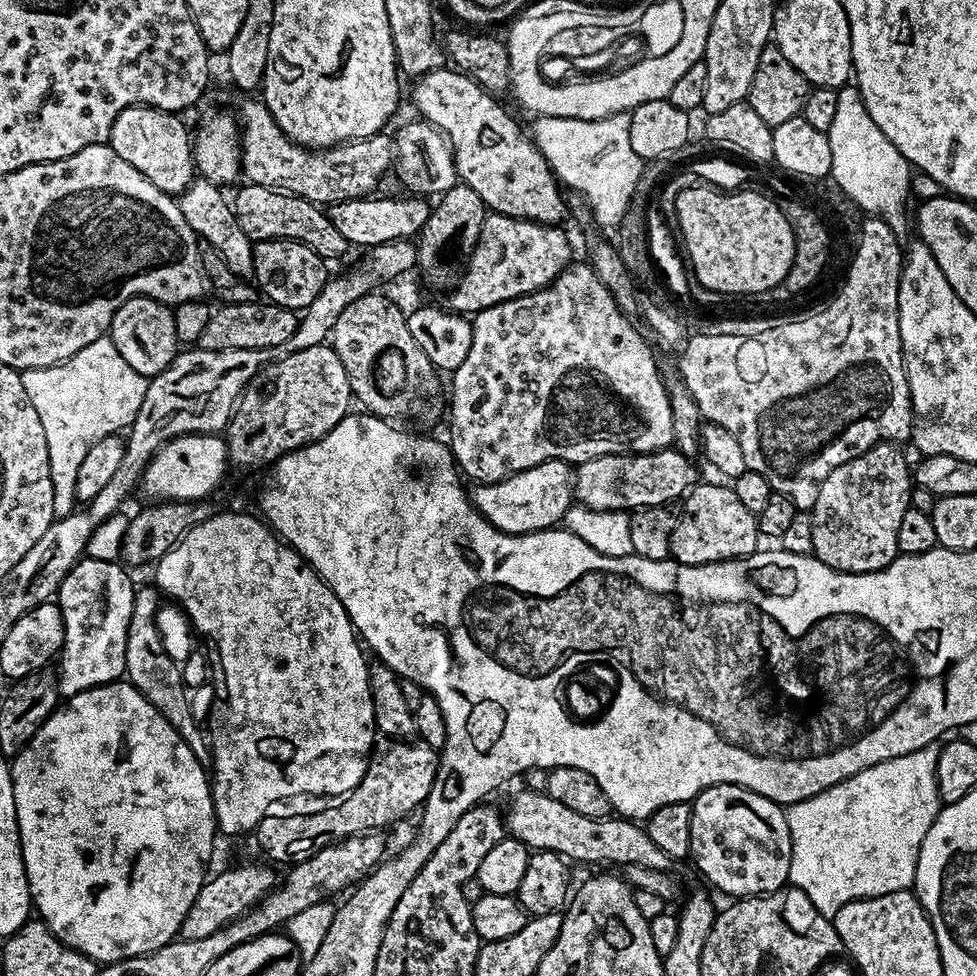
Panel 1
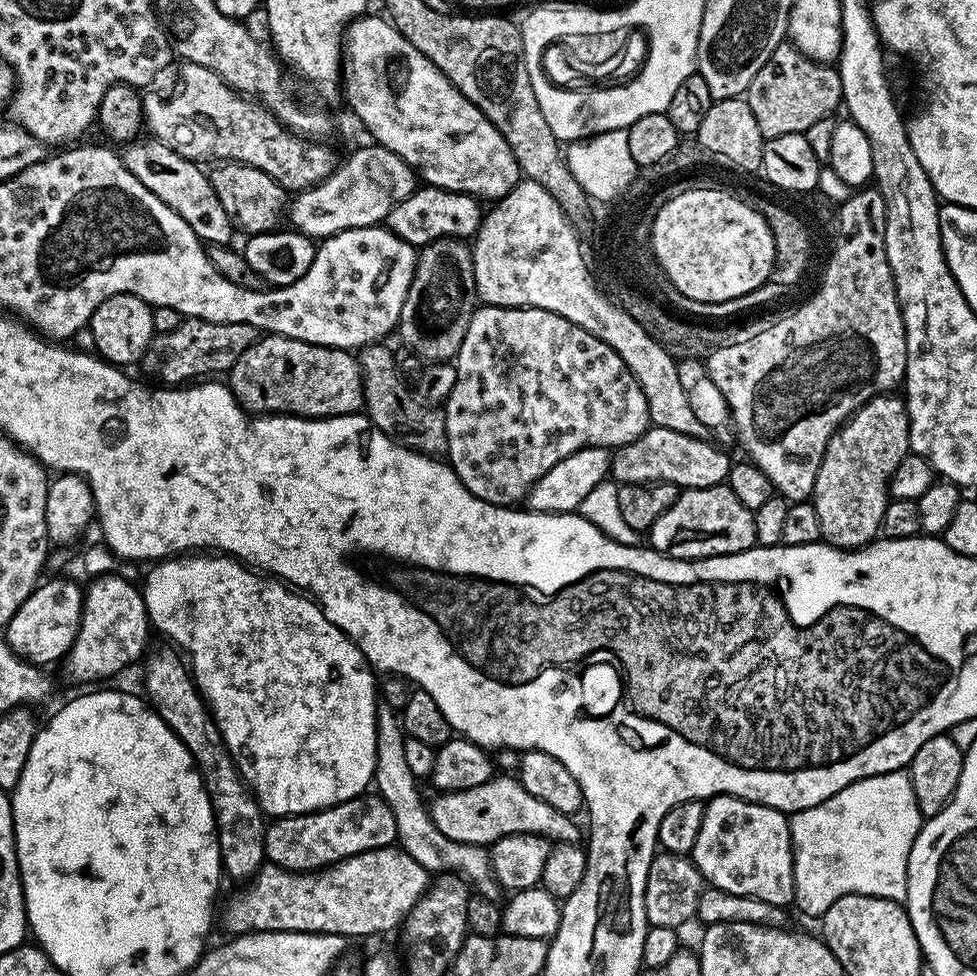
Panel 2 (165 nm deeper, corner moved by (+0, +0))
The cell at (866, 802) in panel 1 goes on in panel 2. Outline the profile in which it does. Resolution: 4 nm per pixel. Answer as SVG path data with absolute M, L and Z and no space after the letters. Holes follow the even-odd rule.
M904 770L862 778L838 790L838 794L826 798L826 802L818 806L791 813L795 907L800 907L808 916L819 918L846 894L907 901L908 859L921 823L918 798L914 798L914 786Z

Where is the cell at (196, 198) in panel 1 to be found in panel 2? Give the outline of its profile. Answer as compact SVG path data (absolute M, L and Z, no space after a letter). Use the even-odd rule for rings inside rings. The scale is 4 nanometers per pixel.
M137 138L123 145L122 159L126 170L130 170L130 174L134 174L134 178L138 178L138 182L142 182L150 194L162 198L162 202L166 202L174 214L184 219L186 226L190 226L190 230L194 230L196 237L205 245L231 245L233 222L226 210L222 210L222 202L218 202L218 196L214 194L209 175L200 169L203 167L197 161L188 160L182 154L170 150L155 138L144 139Z

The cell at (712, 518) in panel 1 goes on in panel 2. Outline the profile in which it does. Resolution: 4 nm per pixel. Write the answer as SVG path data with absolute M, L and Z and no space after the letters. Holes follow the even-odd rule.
M727 483L705 488L685 488L677 501L648 529L646 540L655 552L661 552L671 560L705 560L711 556L729 556L744 552L756 544L755 518L749 508L738 502L734 490L730 490Z

